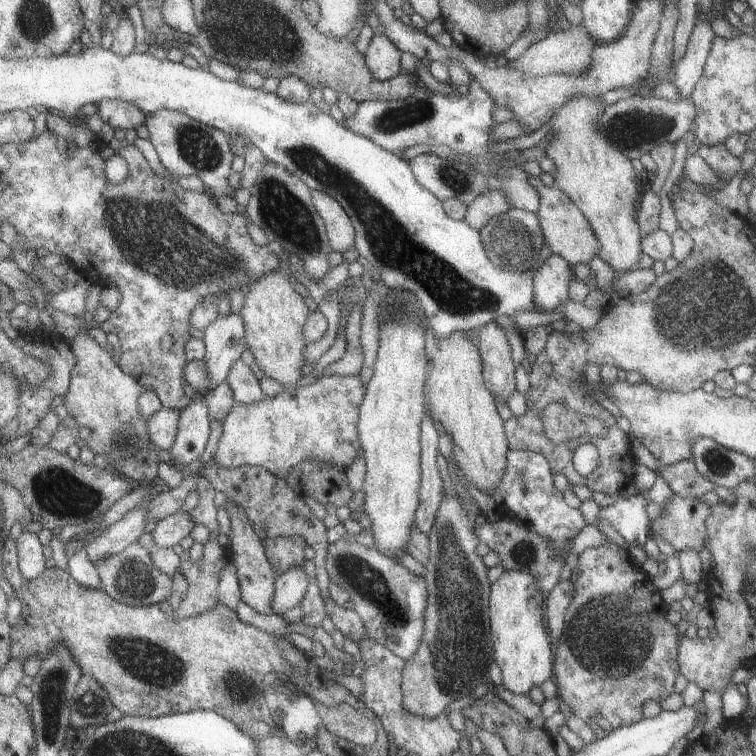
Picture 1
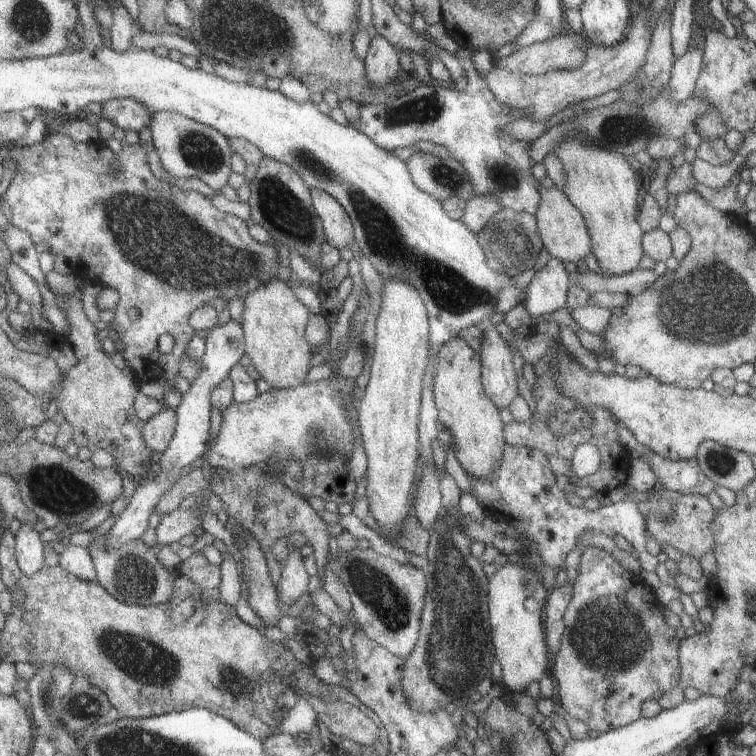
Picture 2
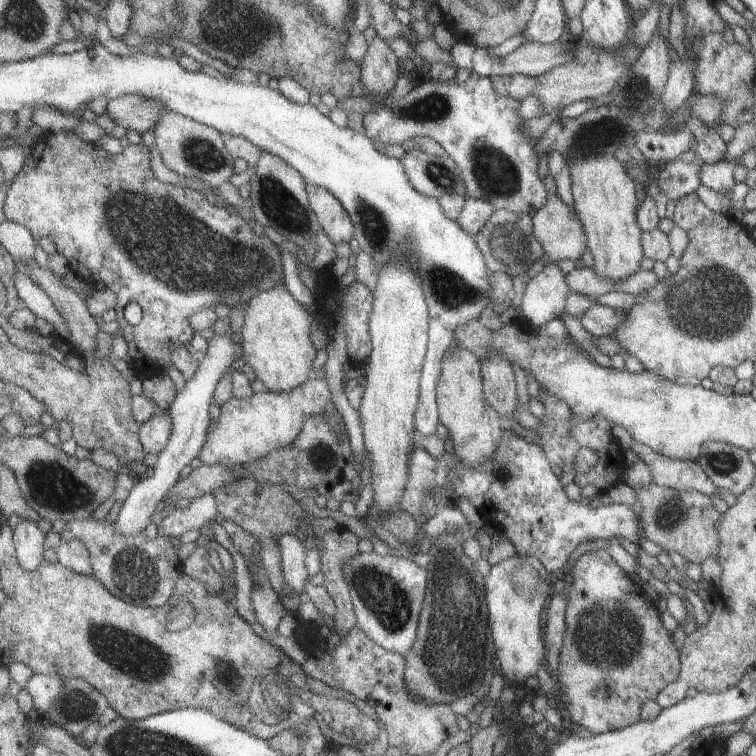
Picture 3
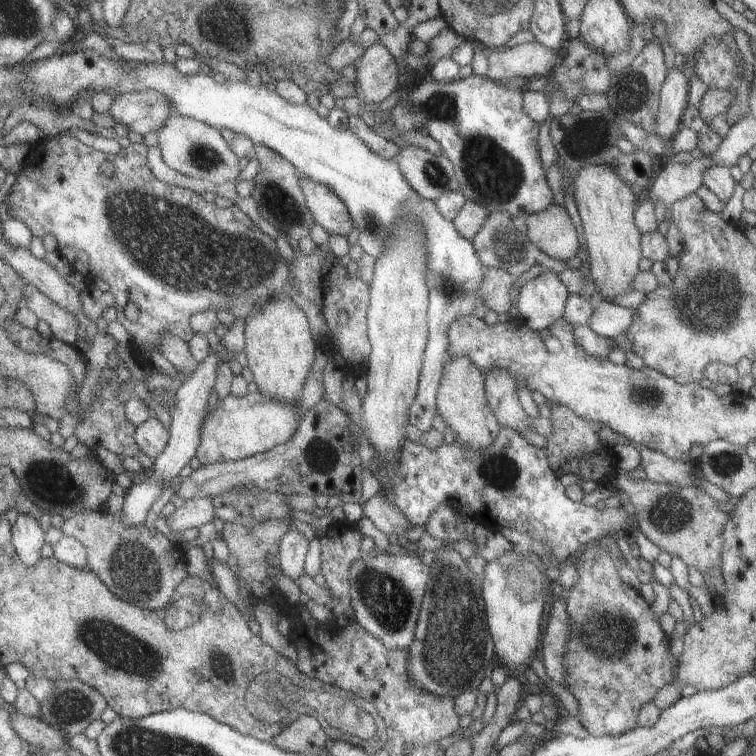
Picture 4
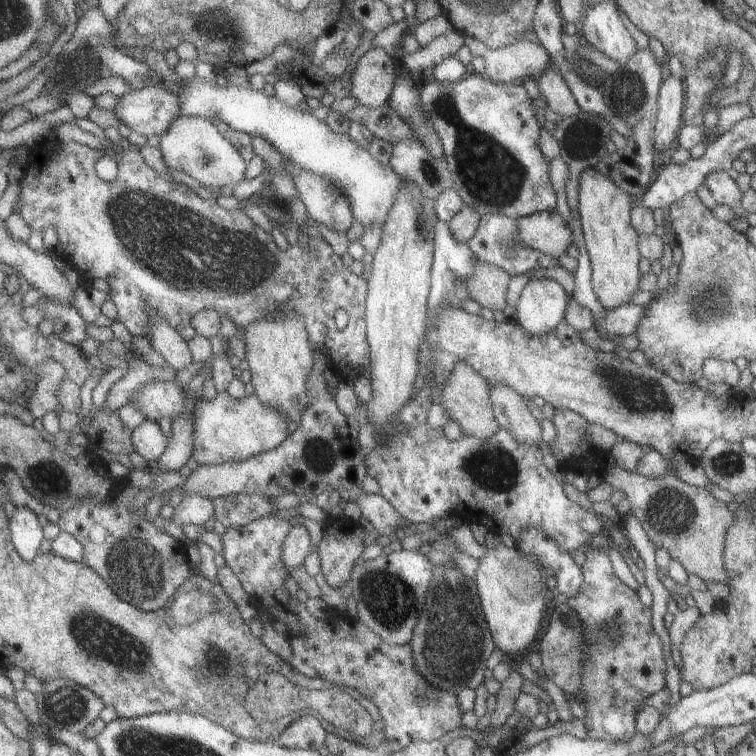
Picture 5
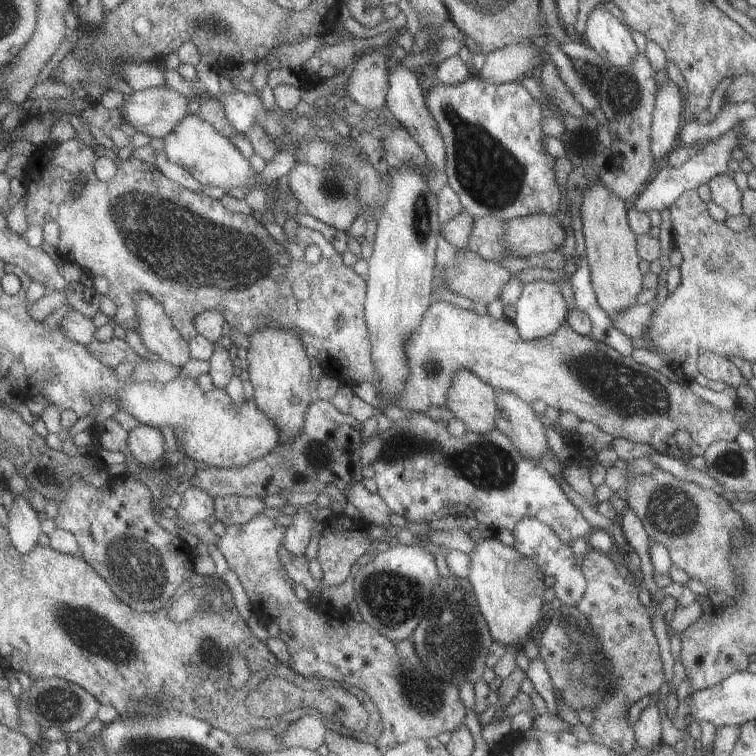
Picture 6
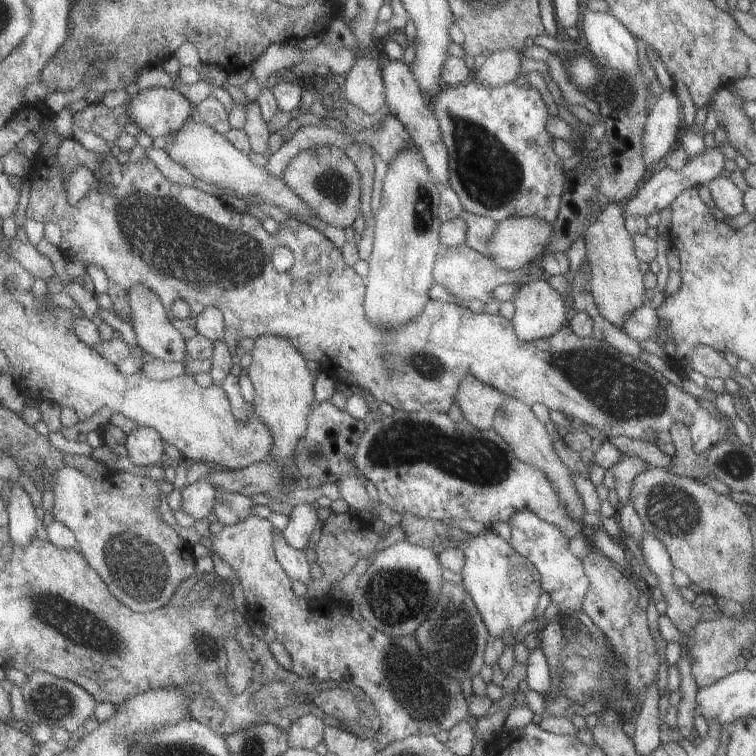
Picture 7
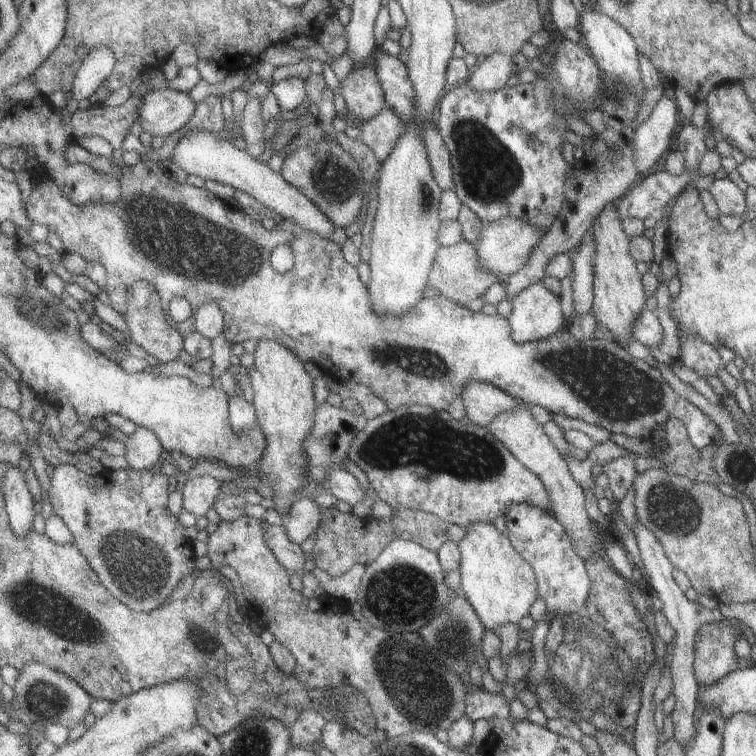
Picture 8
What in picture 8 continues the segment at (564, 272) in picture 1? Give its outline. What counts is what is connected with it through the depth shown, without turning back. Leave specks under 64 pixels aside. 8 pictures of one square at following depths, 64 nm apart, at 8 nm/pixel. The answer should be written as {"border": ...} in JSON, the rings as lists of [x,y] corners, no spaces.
{"border":[[[541,281],[527,285],[511,298],[511,313],[507,316],[511,338],[516,342],[536,341],[554,332],[566,324],[559,308],[559,297],[553,295]]]}

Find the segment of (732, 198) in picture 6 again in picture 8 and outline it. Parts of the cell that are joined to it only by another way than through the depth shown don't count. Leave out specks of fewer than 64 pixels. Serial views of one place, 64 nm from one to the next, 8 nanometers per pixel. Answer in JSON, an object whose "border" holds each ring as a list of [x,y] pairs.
{"border":[[[727,177],[713,179],[707,190],[713,197],[717,210],[721,215],[742,216],[745,212],[744,192]]]}

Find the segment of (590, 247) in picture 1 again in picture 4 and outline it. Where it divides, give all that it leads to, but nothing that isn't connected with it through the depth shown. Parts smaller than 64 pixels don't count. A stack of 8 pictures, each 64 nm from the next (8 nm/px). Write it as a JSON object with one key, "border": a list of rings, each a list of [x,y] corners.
{"border":[[[552,202],[525,218],[525,236],[548,257],[566,261],[582,248],[582,237],[578,236],[566,210],[557,203]]]}

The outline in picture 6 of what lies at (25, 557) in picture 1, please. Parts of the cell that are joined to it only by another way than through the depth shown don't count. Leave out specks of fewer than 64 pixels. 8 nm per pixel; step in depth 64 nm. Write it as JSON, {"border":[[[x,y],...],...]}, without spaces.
{"border":[[[17,497],[14,498],[9,513],[11,540],[22,555],[28,555],[39,545],[39,536],[43,532],[37,511],[27,499]]]}

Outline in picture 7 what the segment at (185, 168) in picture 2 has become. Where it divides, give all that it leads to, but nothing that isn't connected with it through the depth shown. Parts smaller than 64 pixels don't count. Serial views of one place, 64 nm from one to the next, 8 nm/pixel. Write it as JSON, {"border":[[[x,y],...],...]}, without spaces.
{"border":[[[189,118],[185,124],[173,135],[172,141],[168,144],[168,156],[189,171],[194,178],[206,183],[211,183],[220,188],[229,188],[243,197],[253,195],[260,198],[263,204],[274,204],[291,215],[298,216],[299,222],[302,219],[314,214],[310,212],[309,206],[293,192],[292,188],[280,176],[275,177],[267,174],[265,166],[256,166],[251,162],[249,155],[237,150],[227,138],[219,131],[208,124],[203,124]]]}

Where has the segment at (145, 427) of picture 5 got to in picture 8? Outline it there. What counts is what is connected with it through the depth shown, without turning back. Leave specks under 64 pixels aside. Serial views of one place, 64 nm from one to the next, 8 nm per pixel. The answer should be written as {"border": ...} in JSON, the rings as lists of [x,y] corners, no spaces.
{"border":[[[138,427],[126,440],[125,446],[125,459],[131,468],[138,471],[152,469],[160,462],[165,449],[157,433],[145,427]]]}

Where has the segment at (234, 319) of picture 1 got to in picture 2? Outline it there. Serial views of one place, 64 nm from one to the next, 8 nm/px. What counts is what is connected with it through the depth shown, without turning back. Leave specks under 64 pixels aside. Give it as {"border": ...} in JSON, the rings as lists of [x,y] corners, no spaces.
{"border":[[[230,320],[221,326],[215,326],[206,337],[207,346],[206,354],[202,359],[203,370],[201,374],[191,382],[191,388],[183,394],[183,400],[179,406],[175,406],[175,418],[178,420],[175,436],[171,440],[170,447],[166,452],[162,453],[159,461],[160,472],[152,474],[147,479],[141,479],[136,482],[136,489],[129,498],[129,506],[119,514],[114,525],[107,533],[107,542],[111,548],[121,548],[123,544],[131,542],[131,540],[140,539],[143,532],[149,528],[149,516],[158,507],[159,500],[166,495],[167,492],[182,477],[181,472],[185,466],[191,465],[197,458],[203,457],[207,448],[209,448],[211,440],[211,408],[212,393],[219,384],[226,380],[237,362],[246,355],[246,337],[242,322]]]}

